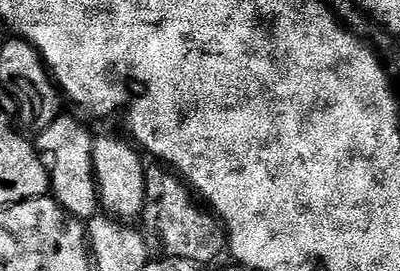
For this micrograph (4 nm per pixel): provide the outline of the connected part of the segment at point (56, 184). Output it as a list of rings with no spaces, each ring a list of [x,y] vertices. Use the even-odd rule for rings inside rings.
[[[62,113],[49,129],[39,132],[35,138],[36,150],[49,159],[49,182],[52,197],[71,215],[81,221],[99,214],[99,191],[93,173],[93,132],[74,116]],[[50,155],[50,157],[48,156]]]

